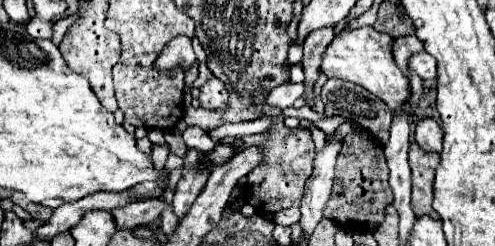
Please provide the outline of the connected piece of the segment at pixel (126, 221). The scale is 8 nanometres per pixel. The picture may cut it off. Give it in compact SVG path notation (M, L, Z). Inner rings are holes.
M146 200L146 202L132 202L122 208L114 208L114 210L110 210L110 214L112 214L112 218L116 218L116 228L136 230L136 228L148 226L156 218L160 218L164 208L166 208L164 200Z

